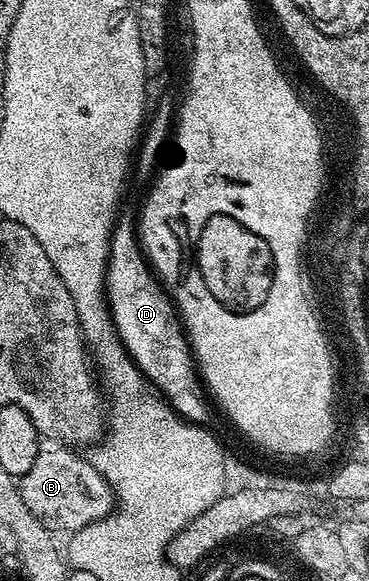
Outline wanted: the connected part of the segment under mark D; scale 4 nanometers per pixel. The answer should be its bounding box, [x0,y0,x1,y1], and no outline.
[105,217,203,413]

